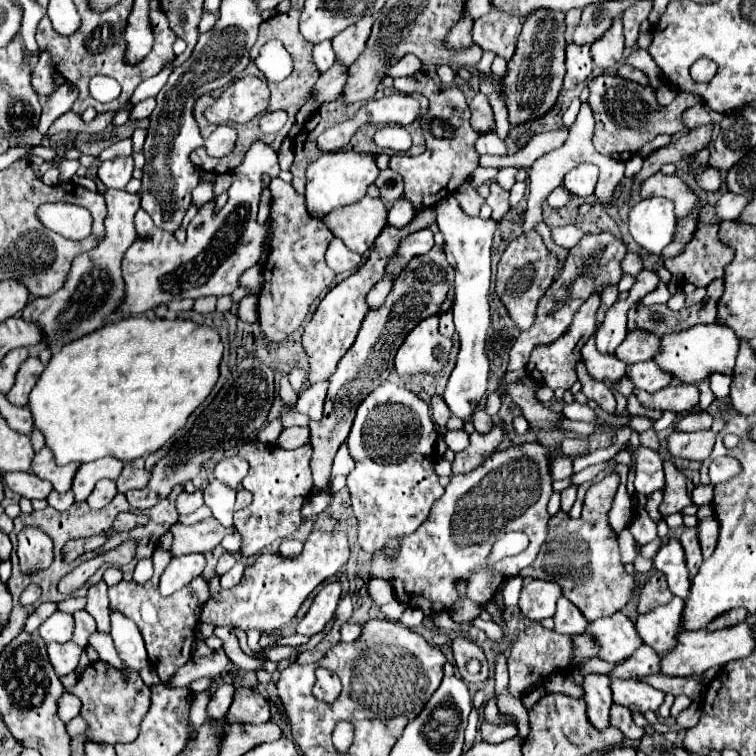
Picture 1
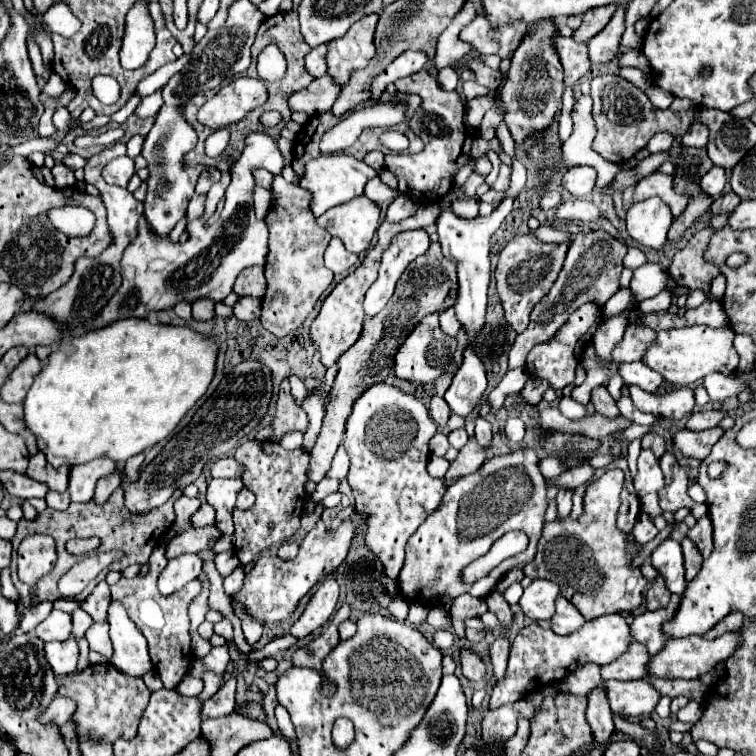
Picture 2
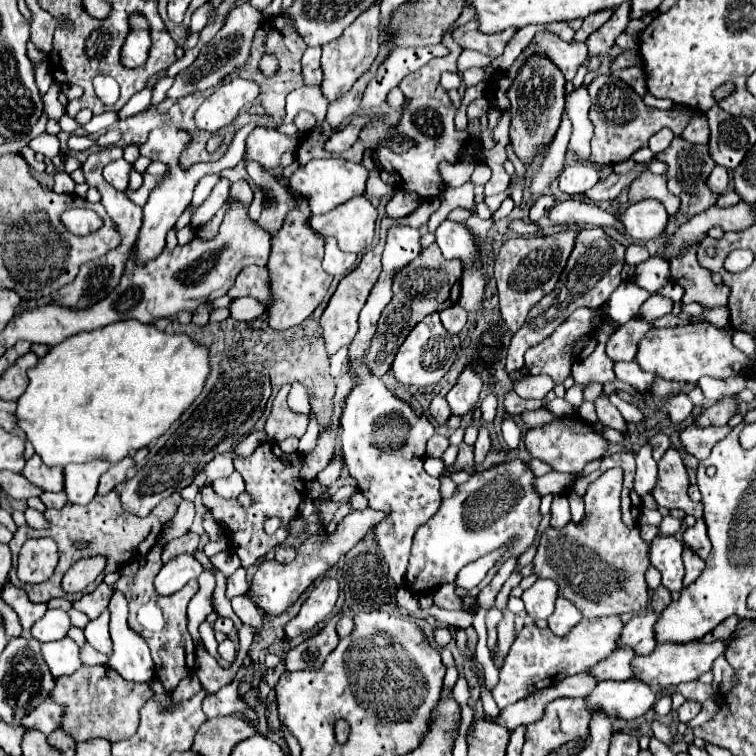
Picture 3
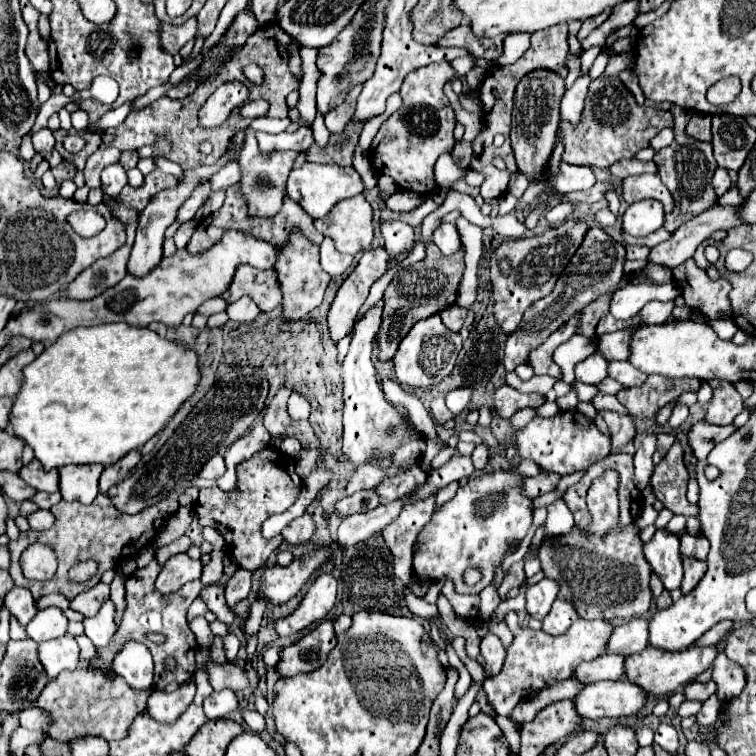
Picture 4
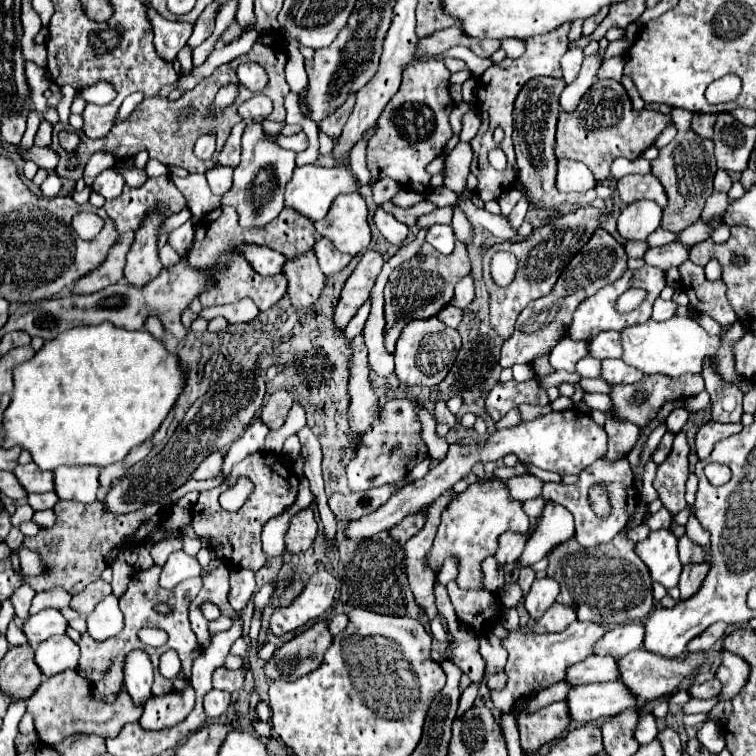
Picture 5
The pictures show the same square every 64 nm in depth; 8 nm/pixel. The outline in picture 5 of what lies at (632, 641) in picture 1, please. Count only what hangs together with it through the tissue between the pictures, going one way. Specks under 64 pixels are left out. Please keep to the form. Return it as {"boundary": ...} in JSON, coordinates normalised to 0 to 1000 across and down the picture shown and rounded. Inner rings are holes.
{"boundary":[[[683,804],[668,806],[663,813],[663,824],[675,835],[672,841],[664,844],[664,854],[672,862],[672,876],[667,881],[667,889],[672,892],[672,905],[661,915],[651,915],[651,929],[659,939],[675,942],[680,931],[706,915],[714,915],[746,897],[746,889],[751,881],[770,876],[783,865],[786,852],[796,844],[799,833],[796,828],[786,823],[757,823],[749,833],[735,839],[688,839],[685,835],[685,811]]]}

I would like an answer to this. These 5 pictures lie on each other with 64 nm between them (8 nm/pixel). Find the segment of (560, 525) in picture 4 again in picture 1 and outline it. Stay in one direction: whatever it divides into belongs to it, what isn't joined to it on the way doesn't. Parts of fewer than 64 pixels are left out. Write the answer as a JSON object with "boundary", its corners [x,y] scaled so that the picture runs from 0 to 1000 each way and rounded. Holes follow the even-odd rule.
{"boundary":[[[751,643],[749,648],[743,648],[743,667],[741,667],[741,675],[743,677],[754,677],[754,672],[757,672],[757,667],[759,667],[759,661],[762,661],[762,643]]]}

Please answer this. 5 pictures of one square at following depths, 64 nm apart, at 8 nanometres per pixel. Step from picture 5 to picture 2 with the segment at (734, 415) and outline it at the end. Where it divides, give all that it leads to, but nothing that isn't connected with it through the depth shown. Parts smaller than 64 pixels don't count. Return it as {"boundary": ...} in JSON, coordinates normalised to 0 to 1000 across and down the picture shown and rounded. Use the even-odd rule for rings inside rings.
{"boundary":[[[931,540],[926,545],[918,545],[913,550],[913,556],[907,558],[910,569],[934,569],[934,566],[944,566],[952,561],[952,556],[960,550],[958,542],[947,542],[947,540]]]}

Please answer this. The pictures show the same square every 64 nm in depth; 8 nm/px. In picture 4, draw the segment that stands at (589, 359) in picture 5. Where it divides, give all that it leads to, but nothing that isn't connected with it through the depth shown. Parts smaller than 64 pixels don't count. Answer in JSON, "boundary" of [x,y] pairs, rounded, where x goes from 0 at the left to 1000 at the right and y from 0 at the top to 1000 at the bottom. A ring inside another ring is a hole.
{"boundary":[[[787,466],[774,476],[770,476],[770,479],[762,481],[761,500],[774,508],[794,507],[799,500],[804,499],[804,481],[804,476],[792,466]],[[788,495],[794,495],[794,500],[788,500]]]}

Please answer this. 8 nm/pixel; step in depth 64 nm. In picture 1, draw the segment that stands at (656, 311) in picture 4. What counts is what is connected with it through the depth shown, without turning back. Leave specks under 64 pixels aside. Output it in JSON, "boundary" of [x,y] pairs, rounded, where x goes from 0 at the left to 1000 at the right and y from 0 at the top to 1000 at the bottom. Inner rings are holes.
{"boundary":[[[876,373],[870,381],[868,381],[868,386],[862,386],[862,389],[857,389],[849,399],[854,402],[854,405],[862,405],[862,402],[881,402],[886,397],[886,386],[884,386],[884,381],[881,381],[881,376]]]}

